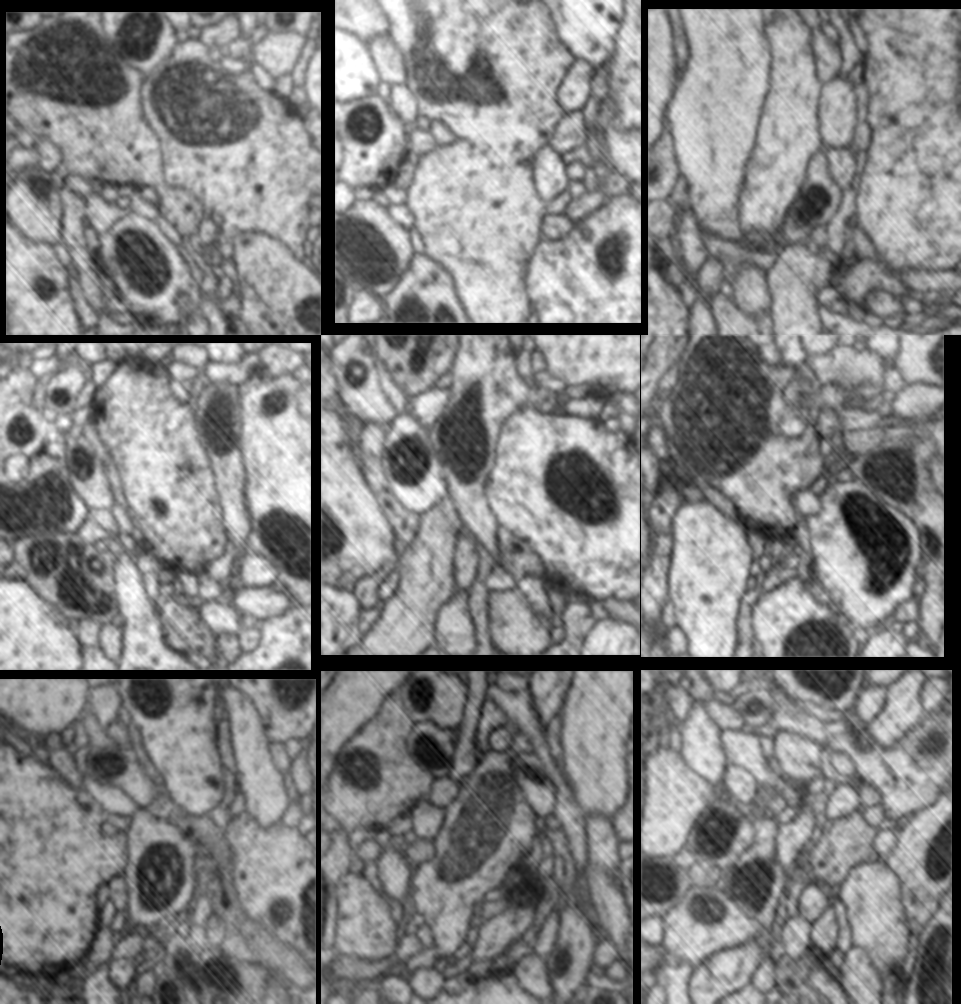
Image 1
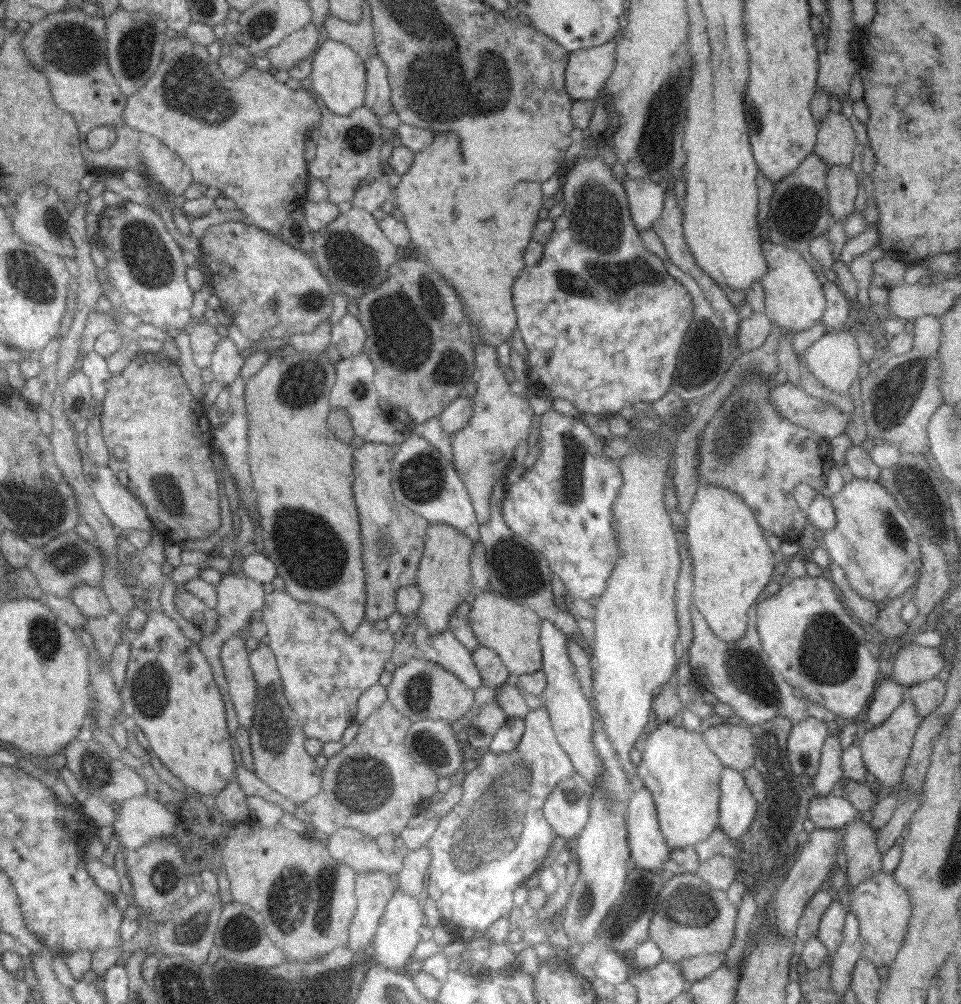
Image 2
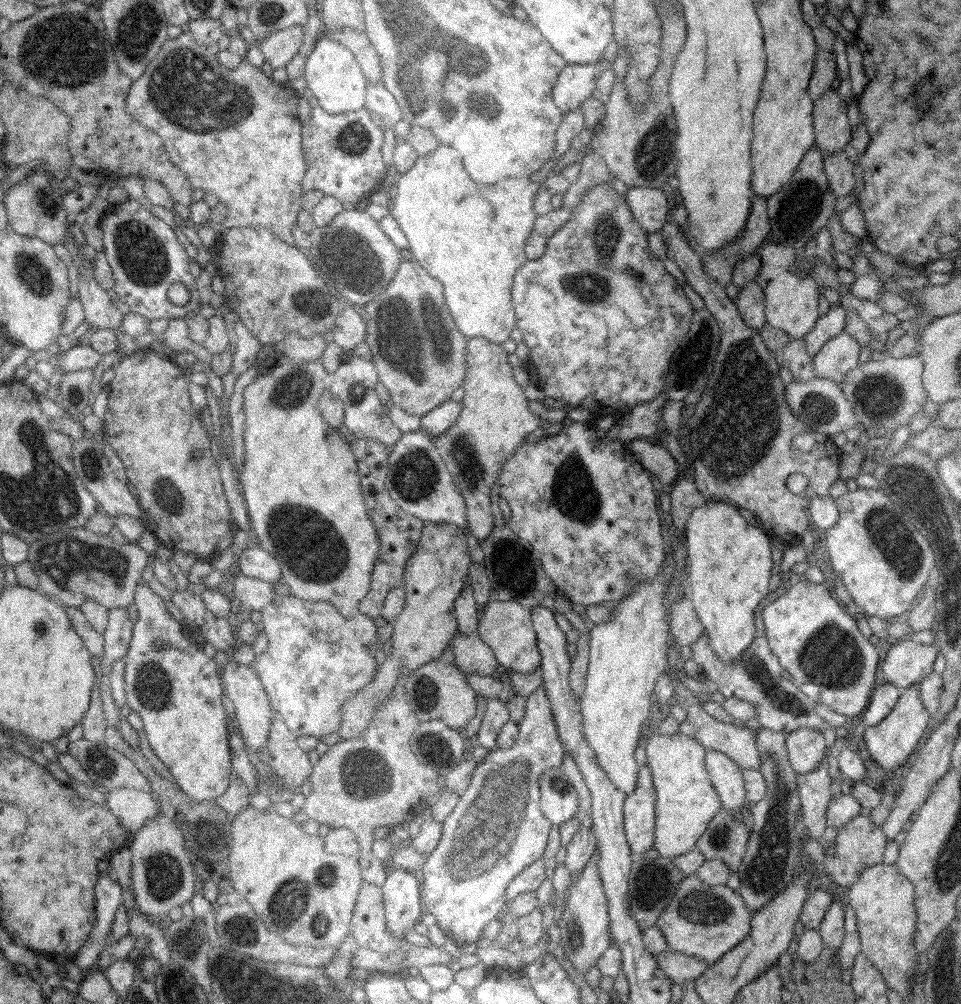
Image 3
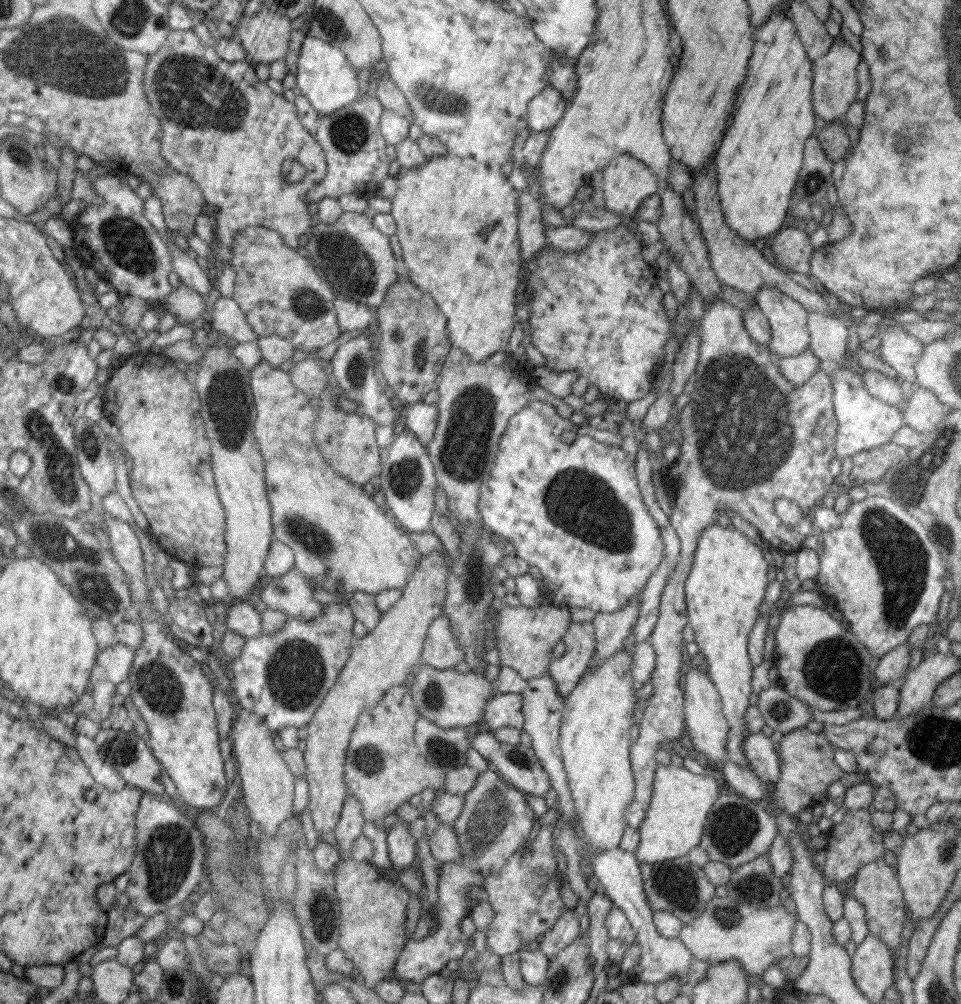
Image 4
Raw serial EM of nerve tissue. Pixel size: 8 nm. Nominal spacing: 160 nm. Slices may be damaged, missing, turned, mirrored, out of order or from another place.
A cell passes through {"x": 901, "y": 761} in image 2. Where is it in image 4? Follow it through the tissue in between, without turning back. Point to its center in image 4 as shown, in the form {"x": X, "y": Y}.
{"x": 921, "y": 684}

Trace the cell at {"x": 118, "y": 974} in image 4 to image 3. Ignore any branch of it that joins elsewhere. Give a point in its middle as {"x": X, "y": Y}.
{"x": 95, "y": 988}

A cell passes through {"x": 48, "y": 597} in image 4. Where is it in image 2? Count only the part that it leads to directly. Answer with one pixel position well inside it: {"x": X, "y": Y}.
{"x": 32, "y": 683}

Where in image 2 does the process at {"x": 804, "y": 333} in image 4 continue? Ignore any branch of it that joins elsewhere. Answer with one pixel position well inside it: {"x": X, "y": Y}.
{"x": 795, "y": 300}

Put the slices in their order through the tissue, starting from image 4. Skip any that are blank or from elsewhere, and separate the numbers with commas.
4, 1, 3, 2

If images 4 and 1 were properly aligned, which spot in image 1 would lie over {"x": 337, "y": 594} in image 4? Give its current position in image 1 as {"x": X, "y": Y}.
{"x": 336, "y": 580}

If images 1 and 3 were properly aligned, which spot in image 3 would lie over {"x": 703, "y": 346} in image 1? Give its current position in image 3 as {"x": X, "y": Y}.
{"x": 721, "y": 359}

